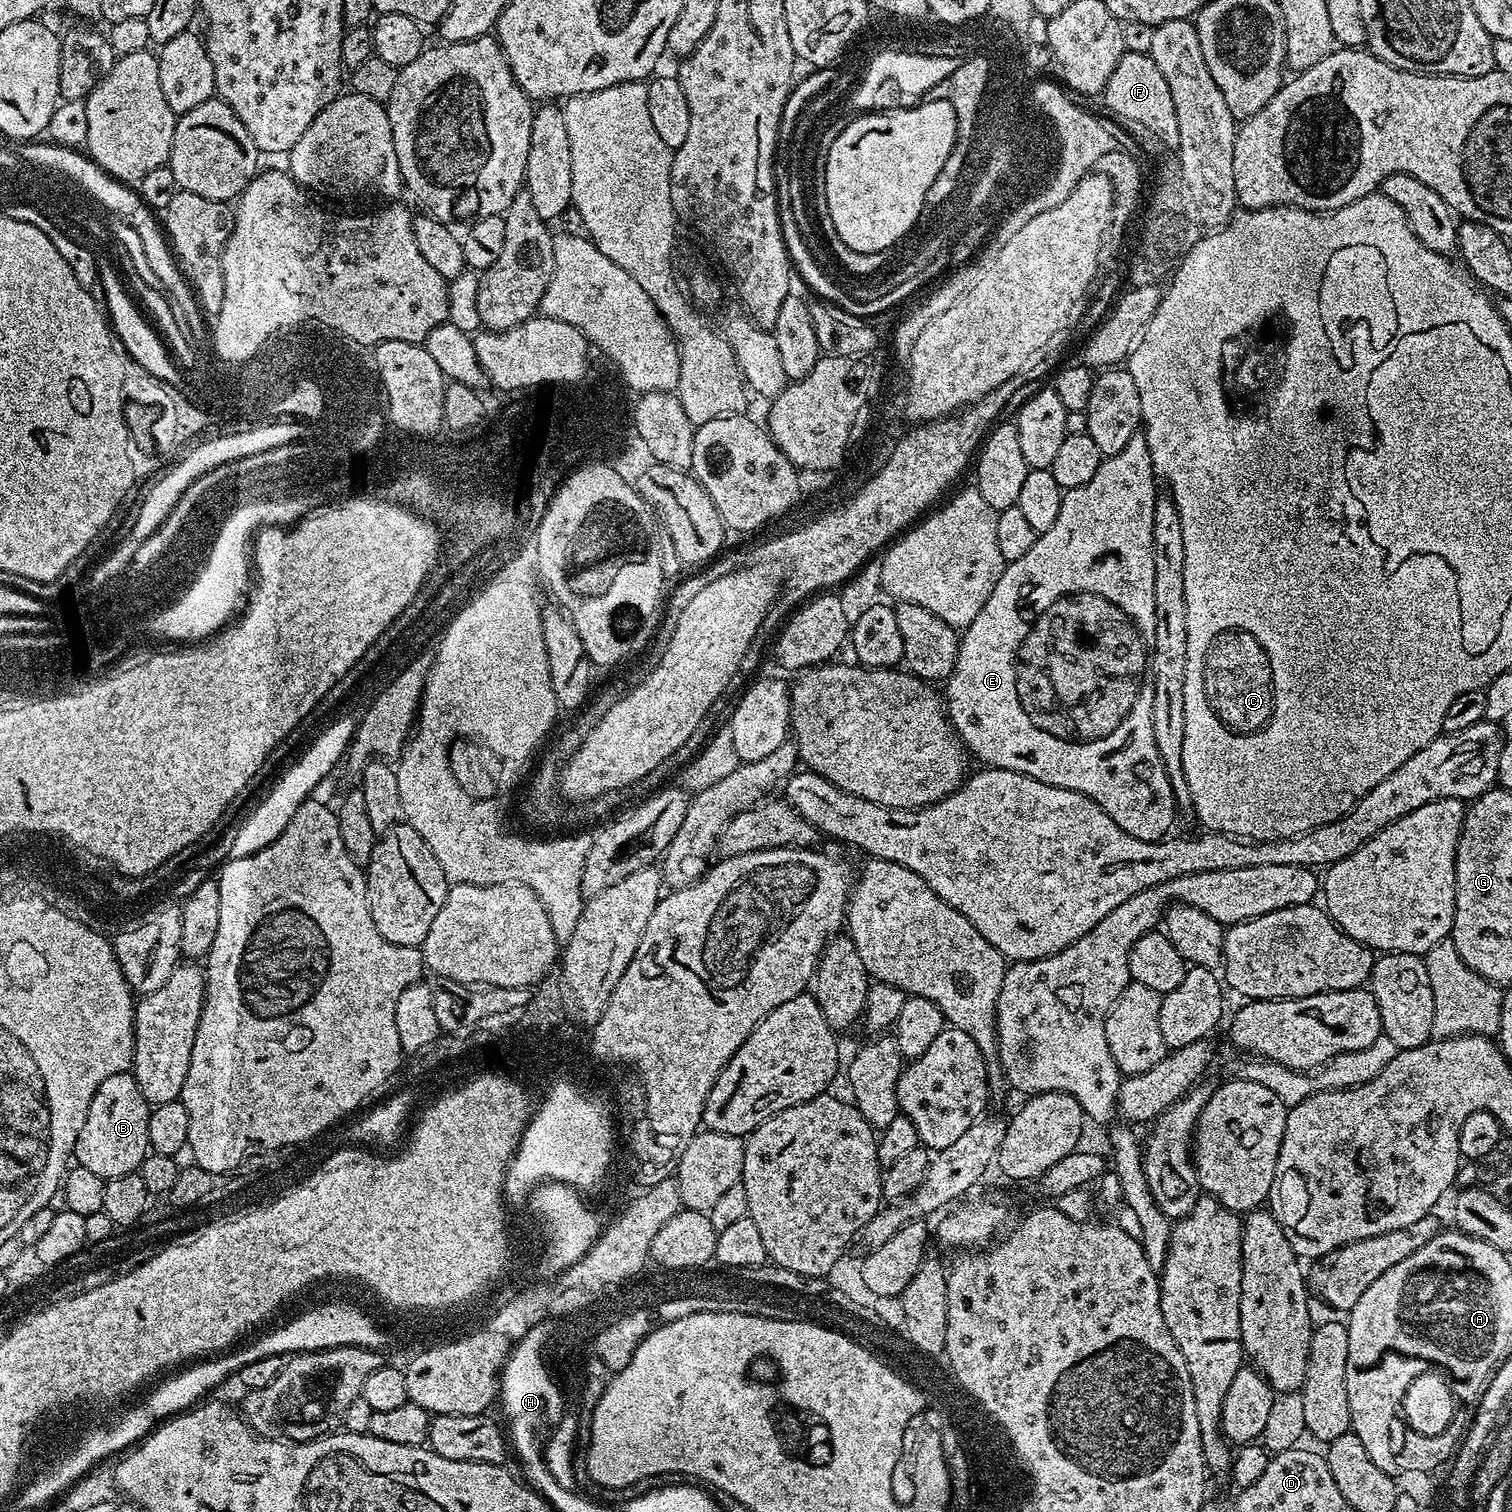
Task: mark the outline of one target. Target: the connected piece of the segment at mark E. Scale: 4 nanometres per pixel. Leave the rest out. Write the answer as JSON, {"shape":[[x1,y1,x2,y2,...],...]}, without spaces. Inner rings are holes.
{"shape":[[1137,430,1130,438,1130,442,1126,442,1126,446,1122,446,1122,450,1118,450,1118,454,1113,456,1104,456,1101,459,1098,470,1094,474,1094,478,1090,478,1090,482,1086,482,1077,488,1069,488,1064,492,1064,501,1058,510,1058,518,1054,522,1054,526,1050,526,1050,530,1039,533,1034,542,1034,546,1030,546,1030,550,1026,550,1026,554,1022,554,1022,558,1011,561,1005,567,1004,572,998,578,998,582,994,586,994,590,990,594,990,598,986,598,986,602,982,606,982,610,978,610,978,614,974,618,974,622,970,622,968,627,963,629,960,636,960,645,958,646,958,656,954,662,954,668,942,688,942,703,944,711,948,717,948,723,953,732,956,733,961,745,969,753,972,752,981,761,981,765,989,768,1005,768,1006,770,1014,770,1026,774,1030,778,1038,778,1038,782,1046,782,1050,786,1058,786,1066,790,1074,790,1078,794,1088,796,1098,807,1106,810,1106,814,1110,814,1110,818,1114,822,1118,822,1118,826,1122,826,1122,830,1126,830,1126,834,1130,834,1139,840,1163,840,1169,835,1168,827,1172,824,1172,812,1174,813,1174,801,1172,798,1172,787,1170,786,1170,778,1166,774,1166,766,1162,762,1162,758,1158,754,1158,746,1154,742,1154,728,1152,726,1152,718,1154,716,1154,682,1150,679,1150,669,1152,667,1152,647,1154,646,1154,534,1152,527,1154,526,1154,502,1158,495,1158,477,1156,471,1152,468,1152,459,1150,458,1150,446,1148,440,1144,437,1143,431]]}

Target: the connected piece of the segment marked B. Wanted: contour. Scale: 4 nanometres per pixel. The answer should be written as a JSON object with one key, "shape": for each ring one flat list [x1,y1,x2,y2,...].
{"shape":[[119,1072,106,1078,106,1082,98,1086,94,1098,90,1098,90,1106,86,1110,86,1122,82,1122,82,1130,78,1130,76,1145,72,1147,75,1163,81,1168,91,1170,93,1174,98,1174,104,1181,137,1171,144,1157,150,1152,148,1146,149,1111,150,1105,136,1085,135,1076,128,1072]]}

